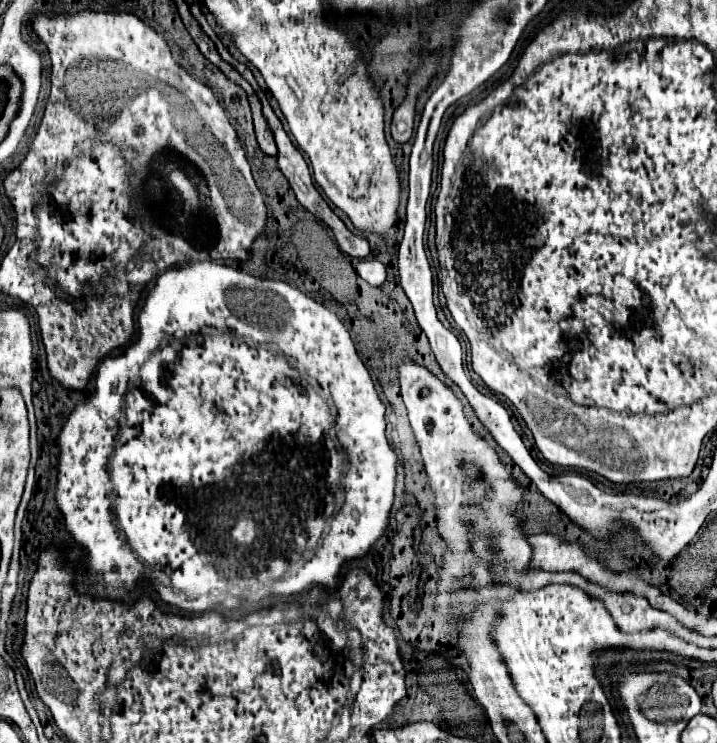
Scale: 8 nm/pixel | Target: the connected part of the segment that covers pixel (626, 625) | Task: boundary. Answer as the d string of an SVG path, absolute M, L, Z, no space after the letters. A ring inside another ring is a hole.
M601 588L597 600L605 600L605 608L609 608L609 614L613 616L617 628L621 628L623 632L669 628L669 632L681 636L681 624L671 614L651 608L645 598L633 594L611 594Z

